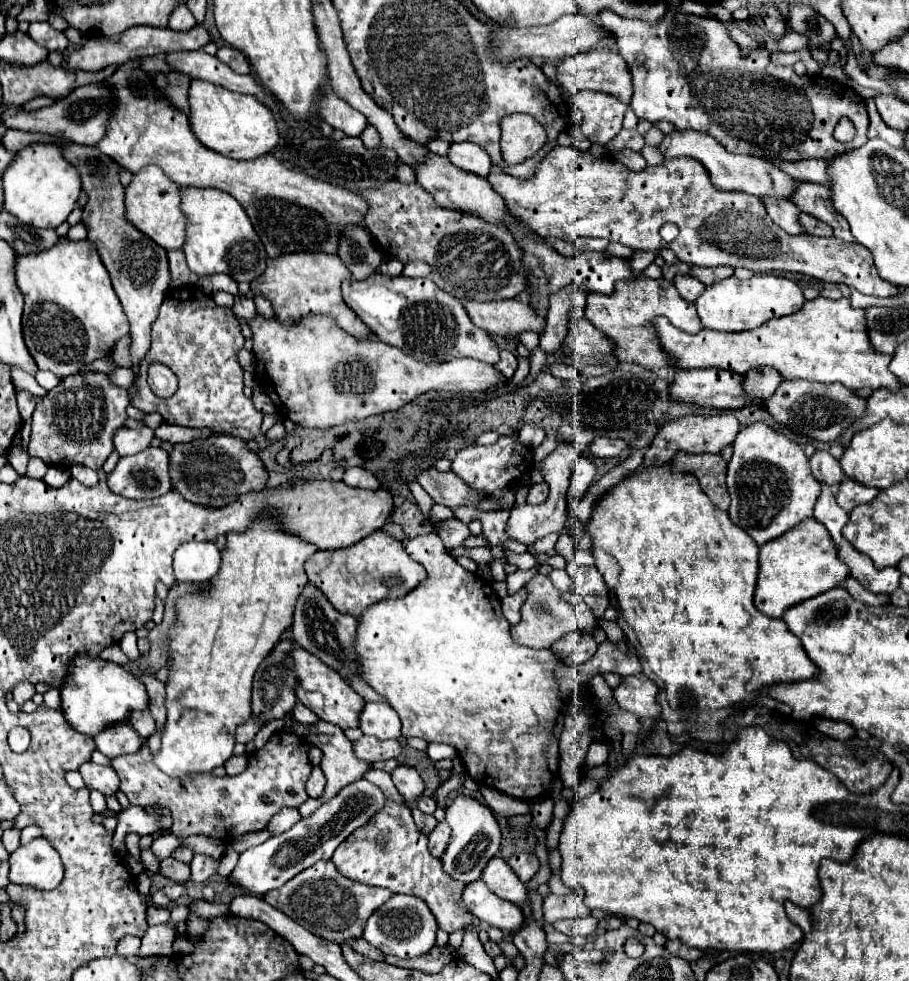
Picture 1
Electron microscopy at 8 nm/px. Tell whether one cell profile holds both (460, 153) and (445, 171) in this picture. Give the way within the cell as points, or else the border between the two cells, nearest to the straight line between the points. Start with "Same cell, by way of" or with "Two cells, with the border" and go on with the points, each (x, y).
Two cells, with the border (447, 155), (453, 166), (477, 174), (481, 178), (487, 178)

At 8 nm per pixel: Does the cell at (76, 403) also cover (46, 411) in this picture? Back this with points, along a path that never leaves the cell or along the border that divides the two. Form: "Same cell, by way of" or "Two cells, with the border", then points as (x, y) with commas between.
Same cell, by way of (61, 413)

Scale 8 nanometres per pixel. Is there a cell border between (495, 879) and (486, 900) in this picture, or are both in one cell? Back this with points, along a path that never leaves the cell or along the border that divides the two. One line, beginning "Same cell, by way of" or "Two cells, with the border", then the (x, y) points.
Two cells, with the border (481, 879), (483, 879), (483, 882), (485, 882), (493, 894), (496, 894), (503, 900), (508, 900), (513, 904), (523, 907)

